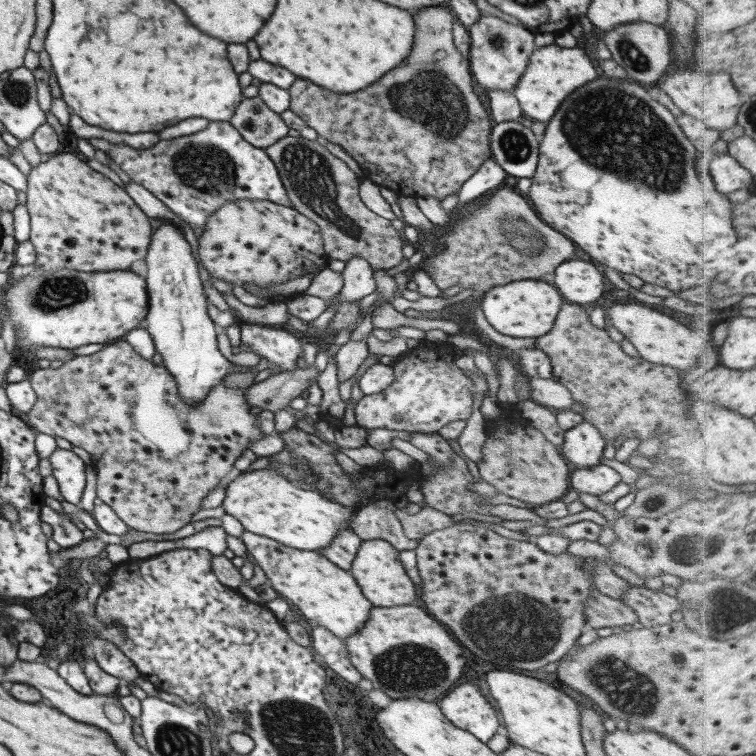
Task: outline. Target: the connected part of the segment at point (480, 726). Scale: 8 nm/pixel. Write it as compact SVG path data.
M462 683L452 688L438 702L438 708L451 724L483 743L500 732L496 712L475 684Z

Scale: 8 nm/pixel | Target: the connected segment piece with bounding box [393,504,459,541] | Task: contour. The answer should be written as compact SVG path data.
M425 504L417 514L407 514L404 509L401 510L398 508L394 508L393 513L396 514L396 517L399 519L405 538L412 541L434 530L449 528L456 522L459 522Z

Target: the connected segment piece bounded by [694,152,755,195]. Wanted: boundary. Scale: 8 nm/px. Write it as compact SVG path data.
M729 152L713 156L697 155L694 164L697 164L699 172L707 172L710 169L715 177L718 191L724 192L725 195L747 187L755 177Z

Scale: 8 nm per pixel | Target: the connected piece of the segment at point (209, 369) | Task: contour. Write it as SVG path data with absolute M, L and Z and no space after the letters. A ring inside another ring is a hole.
M171 222L161 223L150 236L150 245L142 259L147 268L143 278L148 306L141 327L153 340L163 368L175 380L175 392L179 393L184 403L193 406L202 401L236 365L223 358L217 349L218 329L206 312L208 301L199 281L197 264L181 230Z

